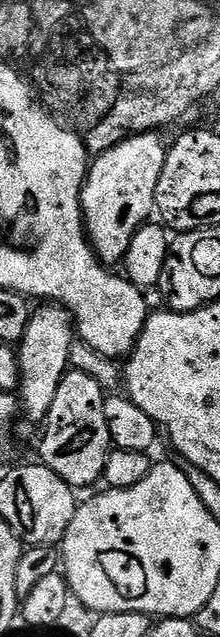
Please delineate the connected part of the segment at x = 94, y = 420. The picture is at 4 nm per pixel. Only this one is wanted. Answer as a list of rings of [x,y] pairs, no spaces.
[[[68,370],[57,386],[46,420],[42,421],[43,441],[39,444],[38,459],[70,488],[82,490],[103,480],[105,462],[113,450],[109,426],[105,426],[104,399],[105,391],[96,378]]]

